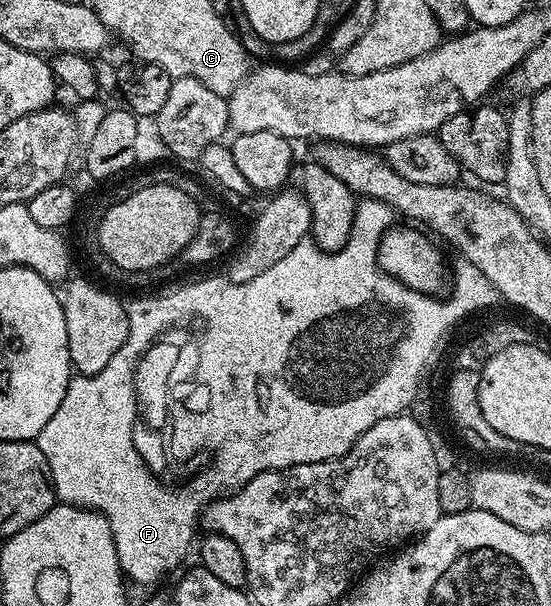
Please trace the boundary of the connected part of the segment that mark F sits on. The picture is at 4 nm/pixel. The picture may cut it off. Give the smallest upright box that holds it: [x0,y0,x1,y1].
[46,279,226,586]

